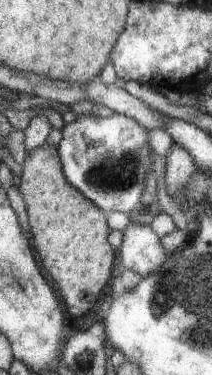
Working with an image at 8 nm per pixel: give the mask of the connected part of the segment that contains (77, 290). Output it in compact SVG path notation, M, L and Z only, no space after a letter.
M47 143L26 155L19 192L27 208L32 246L54 280L62 304L73 319L88 314L112 278L115 264L115 249L108 243L111 229L106 223L107 214L66 180L58 149Z

